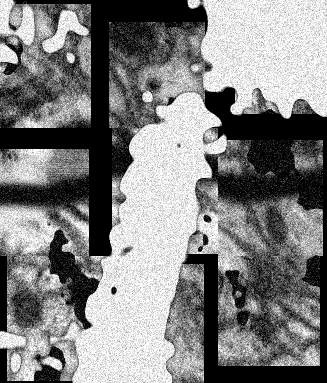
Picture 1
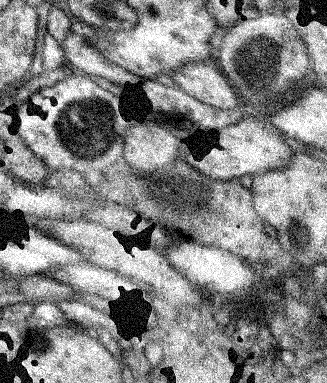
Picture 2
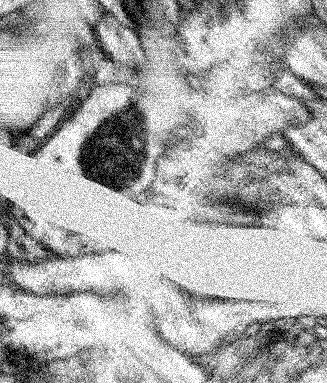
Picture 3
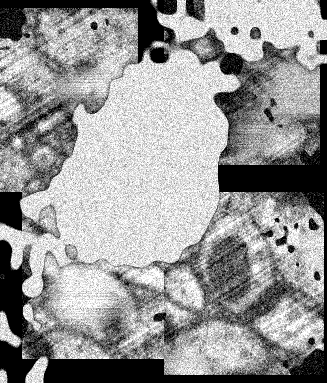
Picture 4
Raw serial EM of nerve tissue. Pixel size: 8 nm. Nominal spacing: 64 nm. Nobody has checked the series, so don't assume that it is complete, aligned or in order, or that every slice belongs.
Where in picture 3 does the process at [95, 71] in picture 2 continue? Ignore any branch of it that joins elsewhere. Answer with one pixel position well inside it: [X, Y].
[125, 44]

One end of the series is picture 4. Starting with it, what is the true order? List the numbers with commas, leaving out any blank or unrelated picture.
4, 2, 1, 3

